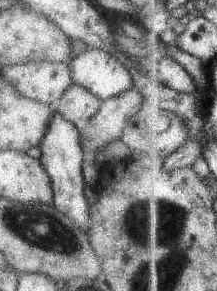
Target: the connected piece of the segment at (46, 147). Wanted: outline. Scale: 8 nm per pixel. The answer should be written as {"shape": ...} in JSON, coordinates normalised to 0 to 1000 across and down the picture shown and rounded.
{"shape":[[[253,385],[244,409],[226,416],[226,430],[207,443],[207,464],[180,485],[189,540],[175,553],[217,595],[217,608],[226,608],[240,663],[235,708],[300,739],[309,753],[327,753],[327,766],[355,773],[373,787],[373,801],[401,801],[410,739],[401,739],[401,694],[382,674],[387,622],[373,595],[373,564],[387,540],[364,498],[359,450],[364,433],[341,433],[318,416],[300,416],[272,388]]]}

